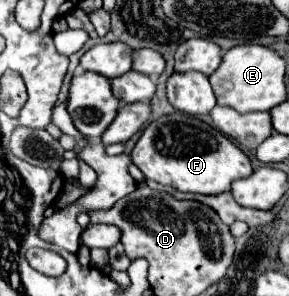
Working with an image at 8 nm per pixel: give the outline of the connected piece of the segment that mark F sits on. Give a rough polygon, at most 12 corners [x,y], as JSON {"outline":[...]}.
{"outline":[[181,112],[153,120],[131,160],[179,192],[253,172],[229,138]]}

